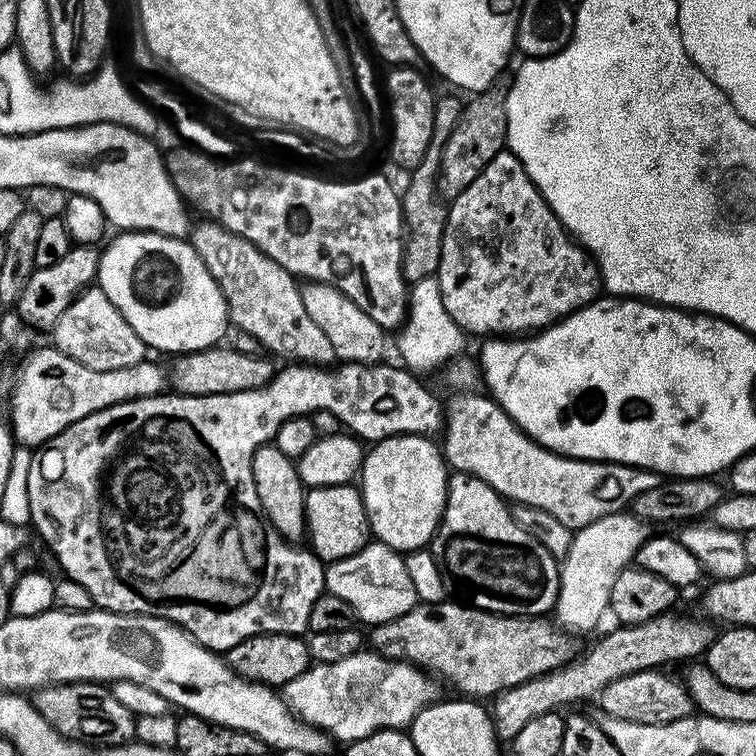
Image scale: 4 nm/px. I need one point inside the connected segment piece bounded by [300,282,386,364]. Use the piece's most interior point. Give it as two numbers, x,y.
356,338

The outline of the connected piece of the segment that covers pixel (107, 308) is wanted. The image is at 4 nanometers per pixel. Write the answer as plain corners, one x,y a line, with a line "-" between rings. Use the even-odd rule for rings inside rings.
89,286
77,296
70,306
66,306
66,314
58,318
54,329
55,347
70,358
82,362
82,366
90,366
94,370
118,370
126,366
134,366
145,359
146,345
138,334
122,318
122,314
106,298
106,294
98,286

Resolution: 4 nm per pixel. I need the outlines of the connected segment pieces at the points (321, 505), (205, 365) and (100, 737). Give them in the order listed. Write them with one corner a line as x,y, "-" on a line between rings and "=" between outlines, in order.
351,483
309,487
304,493
304,501
308,523
306,540
319,560
325,562
345,560
358,554
358,550
369,544
368,511
364,508
364,498
359,487
=
217,346
215,348
206,348
198,352
181,353
175,357
170,368
170,384
172,384
177,393
185,396
213,396
214,394
226,394
227,392
241,392
242,390
254,390
266,386
276,375
277,365
272,365
273,361
267,355
257,354
254,356
244,355
228,346
=
81,682
79,684
50,684
46,688
37,688
30,696
32,704
58,730
58,734
67,736
69,740
79,740
82,744
93,746
115,746
117,744
127,744
136,735
136,717
118,698
114,698
111,687
100,682

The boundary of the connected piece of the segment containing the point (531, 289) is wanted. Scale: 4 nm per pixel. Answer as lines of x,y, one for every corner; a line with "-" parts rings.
510,150
494,154
494,158
486,162
486,170
482,170
482,174
478,174
478,178
474,178
474,182
470,182
470,186
462,190
462,194
454,197
447,205
447,210
448,220
444,224
444,237
442,238
442,258
435,277
442,290
442,306
446,306
446,314
450,314
450,318
454,318
454,322
459,328
464,329
465,333
472,335
473,332
474,335
480,336
479,338
512,338
517,334
532,334
537,330
549,328
557,320
563,320
564,317
588,304
593,304
601,295
600,267
592,259
592,255
582,245
576,243
572,233
554,214
554,210
548,204
548,199
541,194
538,186
534,186
522,162

